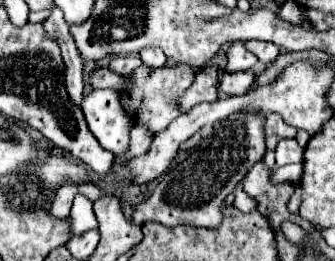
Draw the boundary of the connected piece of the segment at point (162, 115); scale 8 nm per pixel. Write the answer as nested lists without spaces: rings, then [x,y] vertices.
[[[140,65],[130,77],[116,75],[108,67],[100,67],[90,73],[90,85],[92,89],[114,89],[120,93],[122,107],[126,111],[126,117],[134,125],[144,125],[150,135],[158,135],[164,131],[174,117],[182,115],[178,109],[178,101],[184,95],[184,91],[192,85],[194,81],[194,69],[190,65],[172,65],[172,67],[160,67],[160,69],[150,69],[148,65]]]

